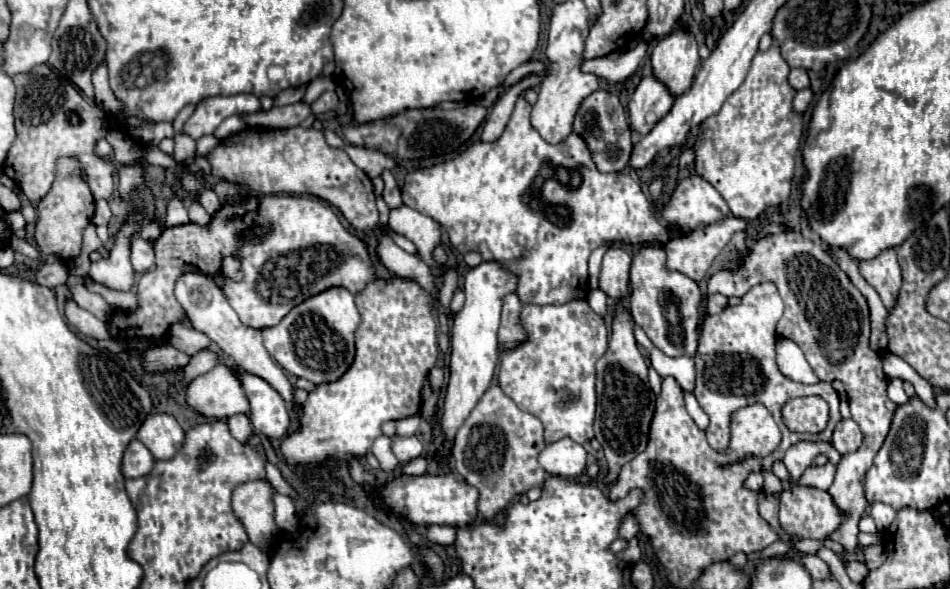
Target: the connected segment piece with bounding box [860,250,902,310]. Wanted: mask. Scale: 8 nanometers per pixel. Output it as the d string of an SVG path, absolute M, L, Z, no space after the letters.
M886 250L870 262L860 262L860 274L880 294L884 306L888 310L892 310L892 306L896 306L896 298L898 298L898 292L902 286L896 252Z

